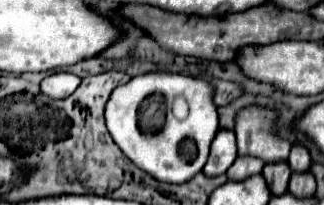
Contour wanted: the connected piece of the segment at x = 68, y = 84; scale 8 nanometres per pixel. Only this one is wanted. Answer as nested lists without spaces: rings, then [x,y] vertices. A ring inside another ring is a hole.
[[[53,73],[41,81],[41,91],[53,99],[65,99],[79,87],[79,83],[81,79],[73,73]]]

